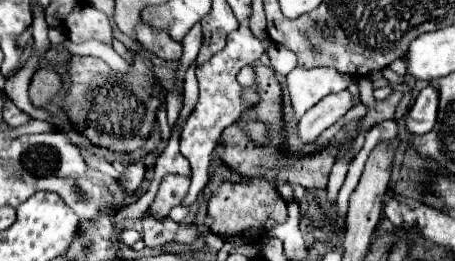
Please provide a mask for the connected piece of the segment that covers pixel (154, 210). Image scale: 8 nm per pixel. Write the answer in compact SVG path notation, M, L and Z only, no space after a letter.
M179 174L163 176L163 180L159 184L159 190L157 190L157 196L155 196L153 204L149 206L149 214L153 218L159 218L159 220L167 218L171 208L181 204L183 198L187 196L189 184L191 184L189 176L179 176Z

